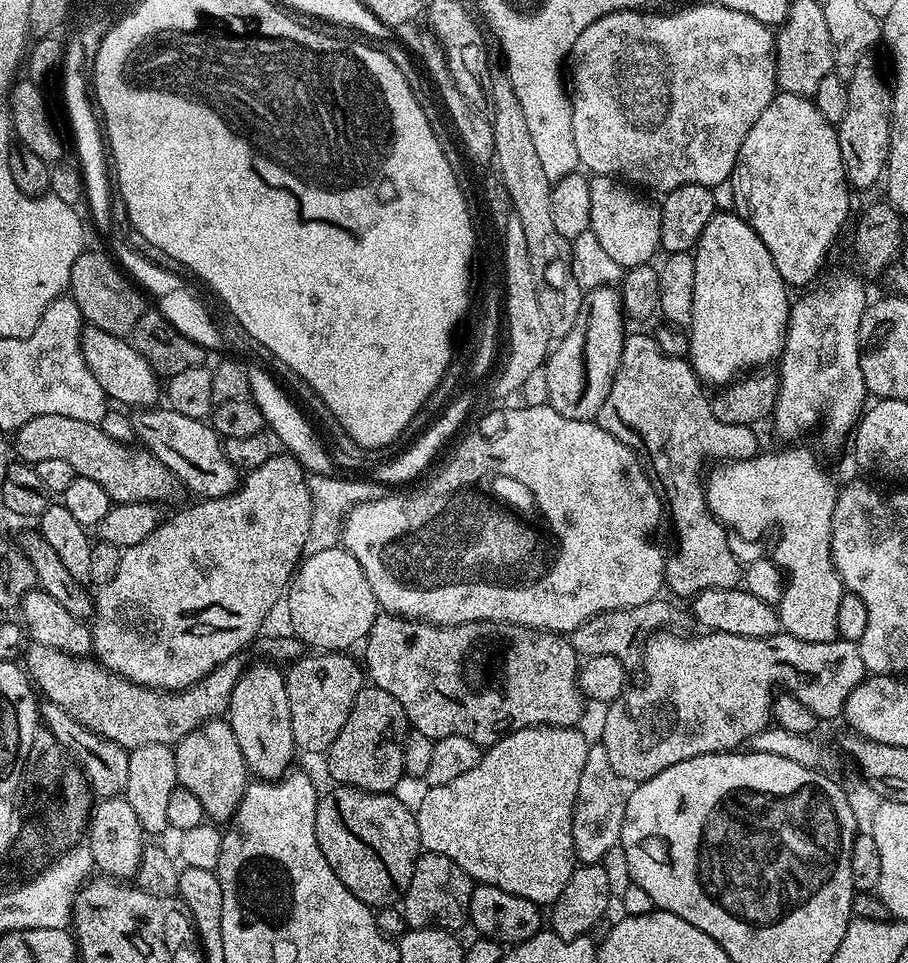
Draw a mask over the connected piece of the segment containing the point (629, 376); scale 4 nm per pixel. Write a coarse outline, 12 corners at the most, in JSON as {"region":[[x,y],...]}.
{"region":[[625,335],[608,404],[672,501],[673,597],[735,588],[704,463],[748,460],[755,427],[714,418],[684,358]]}

